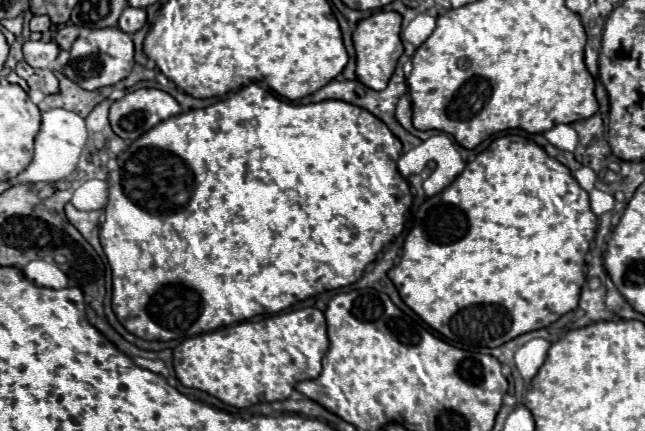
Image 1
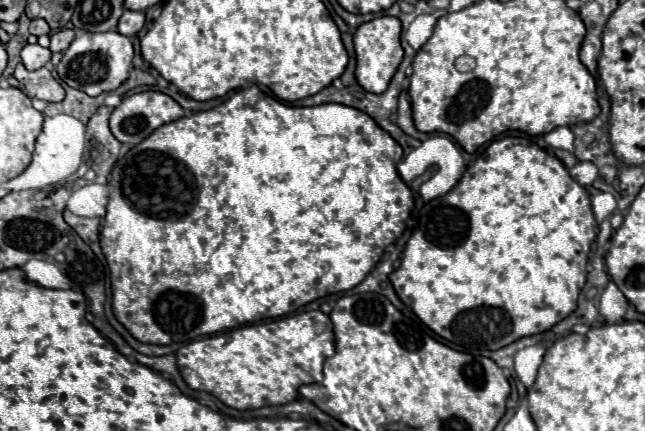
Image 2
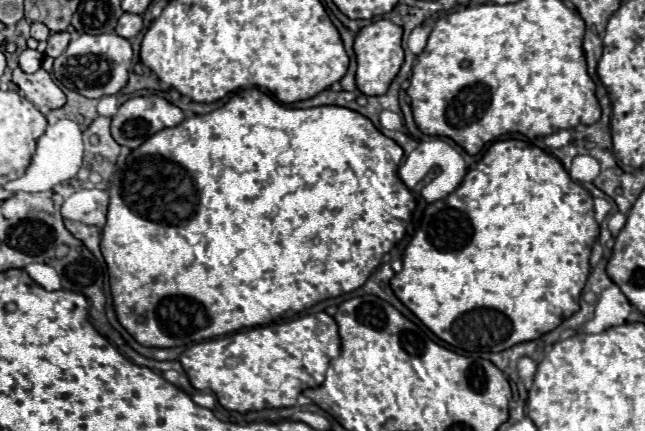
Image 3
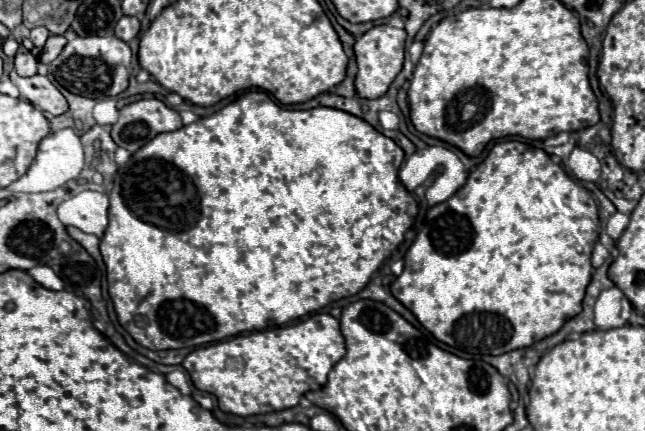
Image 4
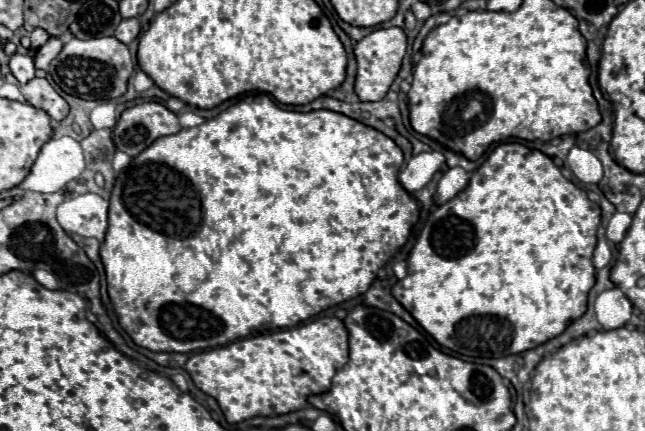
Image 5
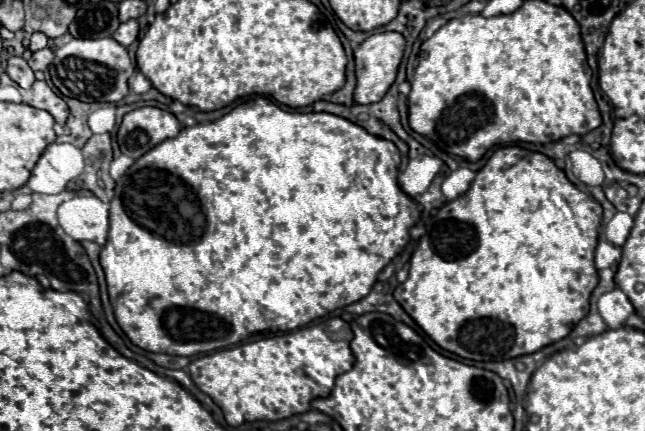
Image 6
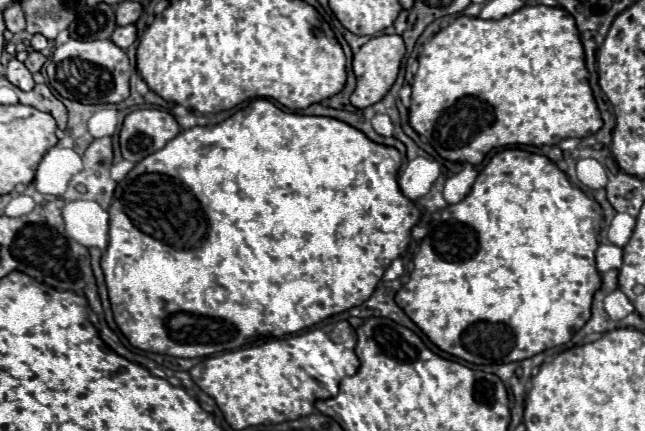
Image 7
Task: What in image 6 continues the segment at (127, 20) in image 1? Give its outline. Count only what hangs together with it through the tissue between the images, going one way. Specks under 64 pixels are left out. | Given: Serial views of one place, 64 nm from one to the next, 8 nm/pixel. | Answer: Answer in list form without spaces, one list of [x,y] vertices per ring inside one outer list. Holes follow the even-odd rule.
[[[136,20],[122,22],[120,28],[114,32],[112,38],[114,38],[116,42],[120,42],[122,46],[130,46],[130,44],[138,38],[138,22],[136,22]]]

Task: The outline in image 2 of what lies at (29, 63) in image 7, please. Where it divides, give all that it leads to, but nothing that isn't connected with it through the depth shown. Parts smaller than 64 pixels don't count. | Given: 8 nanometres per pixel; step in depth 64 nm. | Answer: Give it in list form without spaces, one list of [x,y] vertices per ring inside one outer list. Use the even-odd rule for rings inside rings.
[[[70,28],[56,30],[56,32],[50,34],[50,40],[52,40],[50,42],[52,52],[64,52],[70,46],[70,42],[74,40],[74,30],[70,30]]]

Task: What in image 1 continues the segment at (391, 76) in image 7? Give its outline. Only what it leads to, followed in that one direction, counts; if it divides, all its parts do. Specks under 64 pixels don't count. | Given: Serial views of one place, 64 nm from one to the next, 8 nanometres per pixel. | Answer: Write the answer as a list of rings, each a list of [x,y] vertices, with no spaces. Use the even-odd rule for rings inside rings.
[[[380,10],[364,20],[358,22],[352,40],[356,48],[356,76],[360,82],[368,84],[368,88],[384,88],[388,84],[398,58],[402,56],[402,40],[400,40],[400,26],[402,26],[402,16],[392,10]]]

